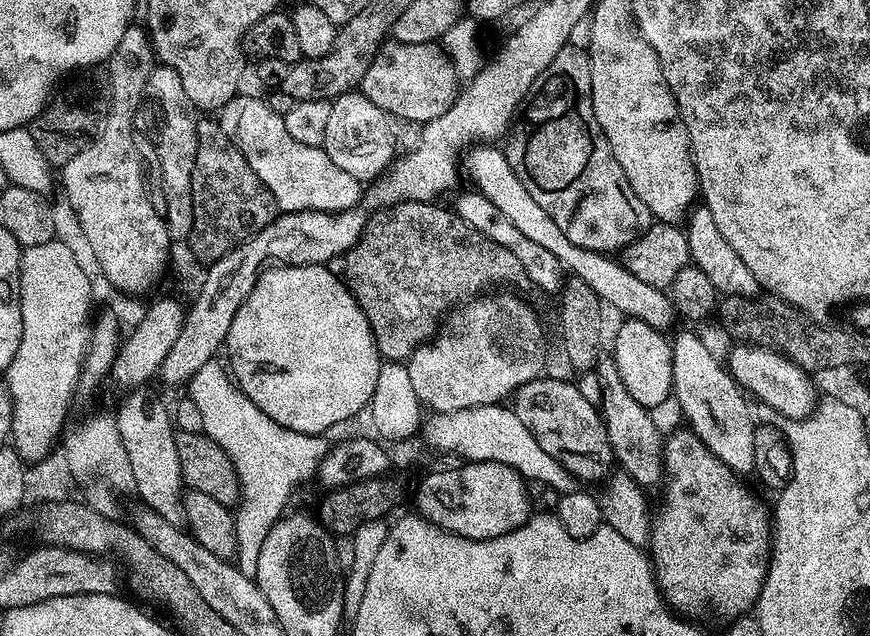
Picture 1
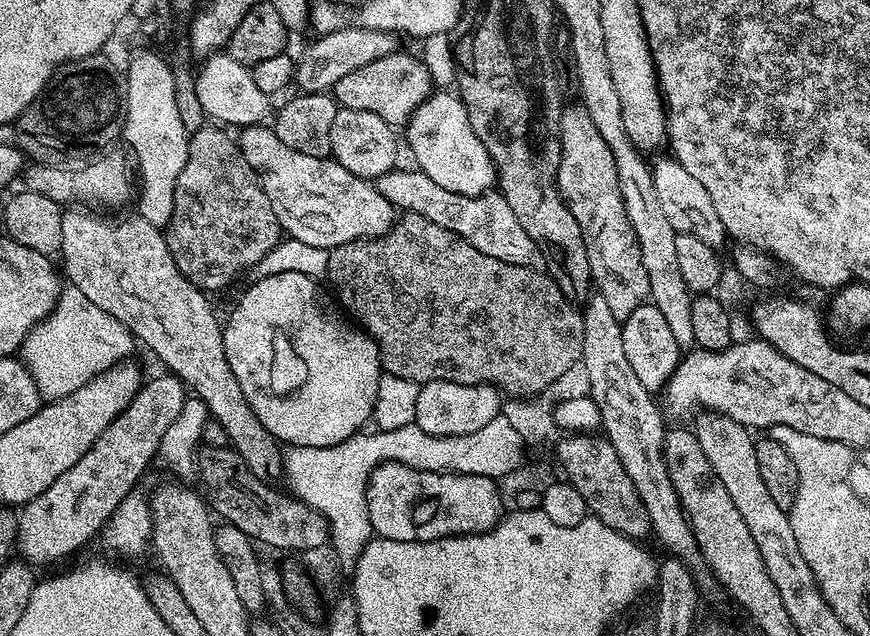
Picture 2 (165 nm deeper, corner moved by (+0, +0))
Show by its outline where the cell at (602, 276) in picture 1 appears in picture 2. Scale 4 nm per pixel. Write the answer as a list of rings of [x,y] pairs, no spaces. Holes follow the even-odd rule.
[[[433,91],[432,95],[424,100],[422,106],[418,106],[416,113],[410,117],[406,131],[408,131],[408,148],[416,159],[415,167],[425,172],[433,182],[438,182],[438,186],[443,186],[445,190],[454,190],[454,194],[482,196],[496,184],[496,167],[492,164],[486,146],[482,146],[478,134],[474,134],[470,126],[470,118],[466,114],[466,106],[455,91]]]

